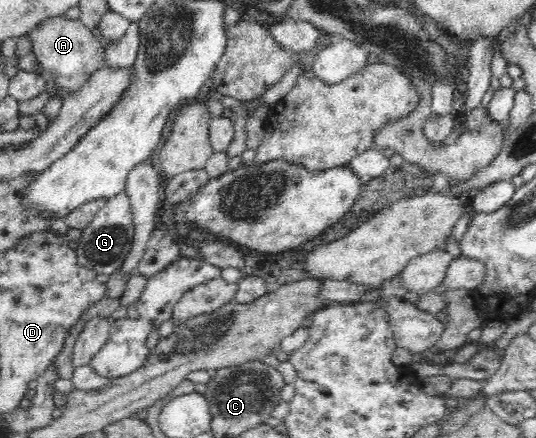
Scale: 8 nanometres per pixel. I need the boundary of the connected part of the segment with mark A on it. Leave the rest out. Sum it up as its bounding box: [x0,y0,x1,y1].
[26,16,105,93]

